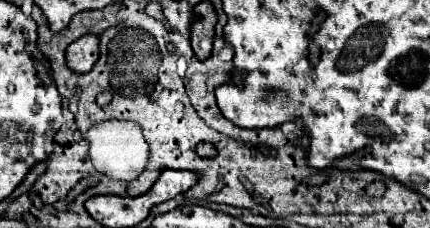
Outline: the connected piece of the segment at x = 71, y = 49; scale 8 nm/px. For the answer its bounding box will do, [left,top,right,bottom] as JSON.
[67,35,99,73]

